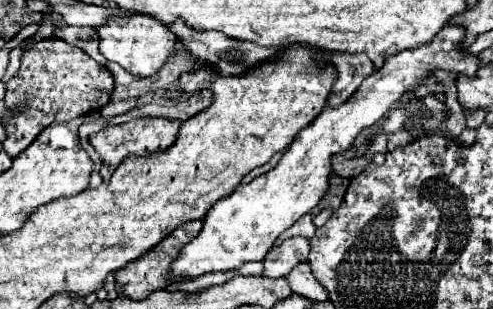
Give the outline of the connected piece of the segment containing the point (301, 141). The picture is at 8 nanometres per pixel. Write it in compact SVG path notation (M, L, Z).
M445 25L433 37L433 43L415 47L413 51L389 55L389 59L385 59L385 65L377 73L369 75L349 97L349 101L345 101L337 109L323 109L323 113L309 127L299 131L275 169L259 175L251 183L239 185L233 195L217 201L207 211L201 233L183 247L179 257L173 261L167 279L197 279L205 273L235 271L247 261L263 261L267 251L275 245L277 237L287 231L299 217L311 211L325 195L331 173L331 155L347 151L353 145L357 133L385 117L391 105L399 101L409 87L423 85L431 71L445 69L465 75L477 73L477 57L465 55L465 51L461 49L463 35L463 27Z

